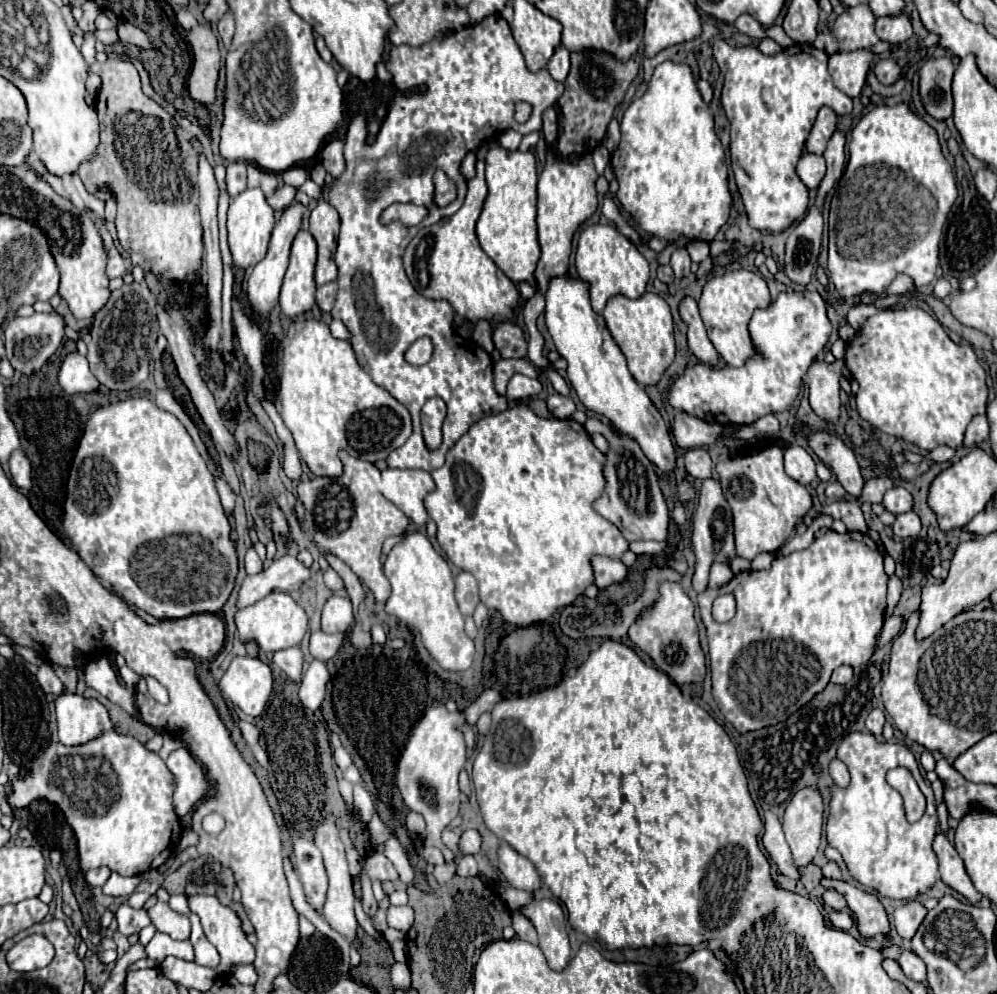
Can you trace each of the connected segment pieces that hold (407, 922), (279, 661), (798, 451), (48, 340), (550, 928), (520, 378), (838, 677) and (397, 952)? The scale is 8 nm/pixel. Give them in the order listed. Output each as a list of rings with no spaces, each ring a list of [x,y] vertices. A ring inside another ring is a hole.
[[[391,906],[387,922],[389,927],[407,933],[414,923],[414,911],[411,906]]]
[[[285,648],[279,652],[273,652],[271,662],[277,664],[293,682],[301,680],[301,666],[303,666],[303,654],[299,648]]]
[[[791,444],[785,448],[785,472],[801,484],[811,484],[817,480],[815,460],[799,444]]]
[[[35,312],[29,318],[11,318],[7,326],[3,328],[5,334],[5,350],[11,366],[19,370],[23,376],[31,376],[33,372],[39,372],[45,362],[51,358],[51,354],[59,348],[63,338],[63,316],[55,314],[39,314]]]
[[[535,900],[519,908],[519,914],[533,922],[539,934],[539,948],[543,950],[549,968],[557,972],[565,970],[571,960],[571,948],[561,906],[553,900]]]
[[[513,374],[507,384],[507,398],[509,400],[529,400],[531,396],[537,396],[541,392],[541,382],[527,378],[525,374]]]
[[[839,666],[831,676],[833,684],[847,684],[851,678],[853,678],[853,668],[851,666]]]
[[[404,941],[393,942],[391,945],[393,956],[395,956],[395,962],[407,963],[408,961],[408,947]]]

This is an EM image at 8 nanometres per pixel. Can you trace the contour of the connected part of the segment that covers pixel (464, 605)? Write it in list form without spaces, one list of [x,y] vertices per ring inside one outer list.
[[[461,572],[455,578],[455,600],[463,616],[471,616],[475,606],[479,604],[479,592],[477,592],[477,580],[469,572]]]

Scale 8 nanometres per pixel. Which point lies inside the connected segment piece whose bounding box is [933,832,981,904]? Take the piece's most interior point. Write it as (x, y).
(951, 869)

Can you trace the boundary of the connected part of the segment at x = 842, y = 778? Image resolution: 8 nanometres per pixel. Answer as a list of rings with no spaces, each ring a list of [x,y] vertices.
[[[833,760],[829,770],[831,770],[831,776],[833,776],[833,780],[839,788],[849,786],[849,772],[847,772],[847,766],[841,760]]]

